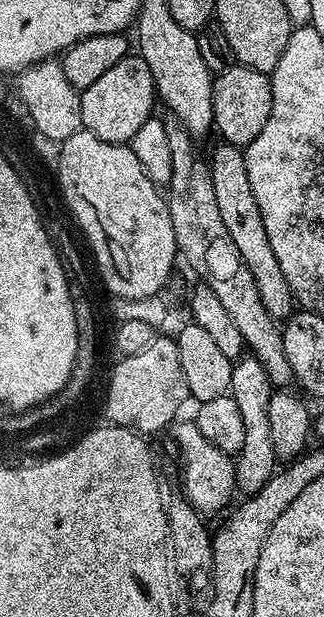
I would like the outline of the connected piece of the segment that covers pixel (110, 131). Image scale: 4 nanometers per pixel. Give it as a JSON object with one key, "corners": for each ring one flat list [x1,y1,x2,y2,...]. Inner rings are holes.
{"corners":[[130,53,118,61,95,85,80,92,81,126,108,143,128,144,136,131,154,114,153,103,157,99,157,86,153,83,151,69,139,53]]}

